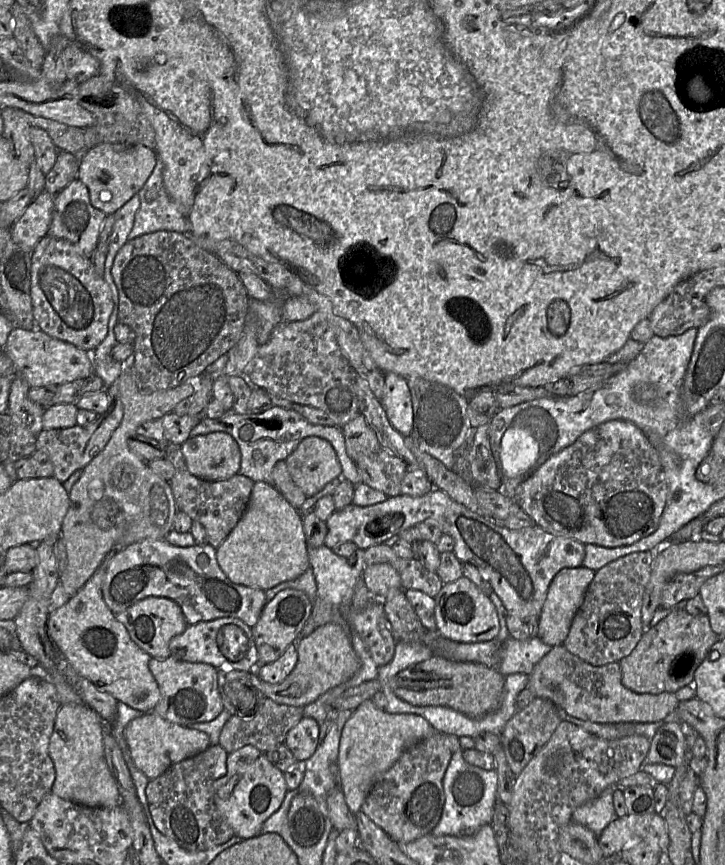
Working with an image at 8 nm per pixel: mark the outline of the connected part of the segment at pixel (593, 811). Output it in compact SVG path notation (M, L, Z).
M615 787L606 788L597 798L575 809L571 820L589 828L598 836L618 817L613 806L614 789Z

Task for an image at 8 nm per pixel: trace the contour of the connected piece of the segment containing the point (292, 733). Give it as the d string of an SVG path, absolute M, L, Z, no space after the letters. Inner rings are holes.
M304 717L288 731L284 744L298 762L305 761L319 745L319 732L318 722L312 717Z

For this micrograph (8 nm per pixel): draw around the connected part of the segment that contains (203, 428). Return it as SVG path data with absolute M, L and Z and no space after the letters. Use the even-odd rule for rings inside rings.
M274 405L260 414L237 414L229 411L218 419L204 418L192 431L191 436L205 435L213 432L224 432L231 435L241 451L240 474L254 482L263 481L274 486L272 471L275 464L286 460L297 448L299 443L311 436L323 438L334 447L342 467L342 479L353 485L361 484L362 478L355 463L347 454L345 438L341 428L337 426L322 426L310 423L305 417L294 410Z

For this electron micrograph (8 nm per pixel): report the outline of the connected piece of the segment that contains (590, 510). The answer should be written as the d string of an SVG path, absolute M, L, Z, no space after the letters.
M610 420L586 431L572 445L550 457L536 470L523 478L516 488L514 502L533 519L537 526L552 535L571 538L583 544L595 544L607 548L615 548L631 545L655 532L665 508L666 497L667 482L657 450L644 433L633 423L624 420Z

